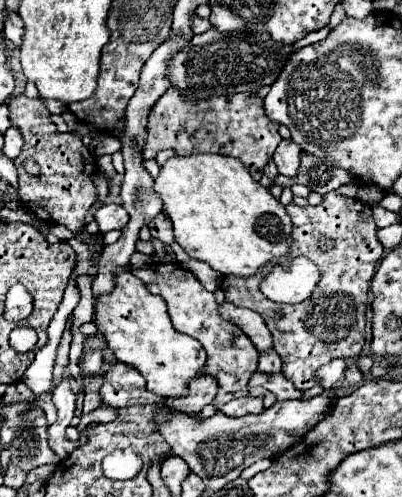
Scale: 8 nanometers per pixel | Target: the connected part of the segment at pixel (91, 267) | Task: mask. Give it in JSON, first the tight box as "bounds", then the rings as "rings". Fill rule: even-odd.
{"bounds":[69,232,103,286],"rings":[[[97,232],[87,240],[79,240],[79,238],[71,238],[69,240],[71,248],[77,252],[77,264],[73,268],[73,280],[77,286],[77,278],[79,276],[91,276],[95,278],[97,274],[97,262],[101,256],[101,248],[103,248],[103,234]]]}

